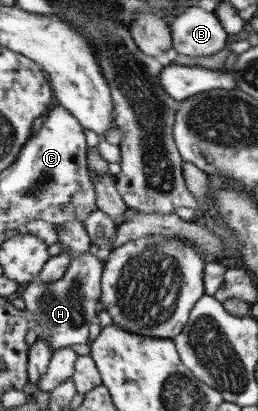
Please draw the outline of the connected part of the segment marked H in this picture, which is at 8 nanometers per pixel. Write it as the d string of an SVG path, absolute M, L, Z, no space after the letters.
M85 252L85 254L79 255L73 254L73 262L71 262L68 272L65 273L61 280L51 284L41 284L40 280L36 280L33 282L37 283L31 283L25 289L26 310L33 316L33 324L37 325L37 338L45 339L46 343L50 343L54 351L75 345L75 343L89 346L89 341L91 341L89 327L91 327L91 322L96 321L97 313L101 307L102 275L105 270L105 264L106 262L101 261L92 252Z

